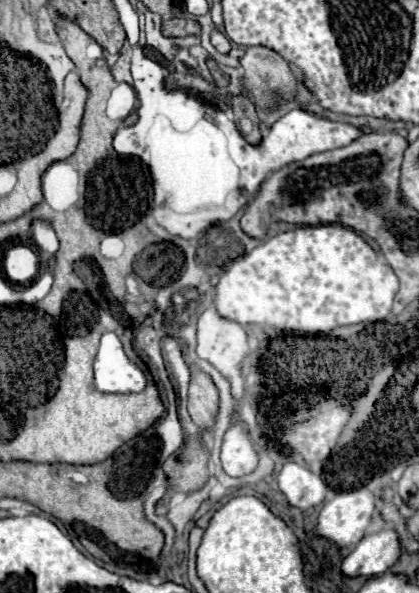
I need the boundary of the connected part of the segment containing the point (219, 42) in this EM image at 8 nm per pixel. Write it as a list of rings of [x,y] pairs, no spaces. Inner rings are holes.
[[[215,30],[213,36],[211,36],[211,42],[213,42],[213,46],[215,46],[221,54],[229,54],[229,50],[231,50],[231,42],[229,42],[229,38],[227,38],[225,34],[221,34],[219,30]]]

